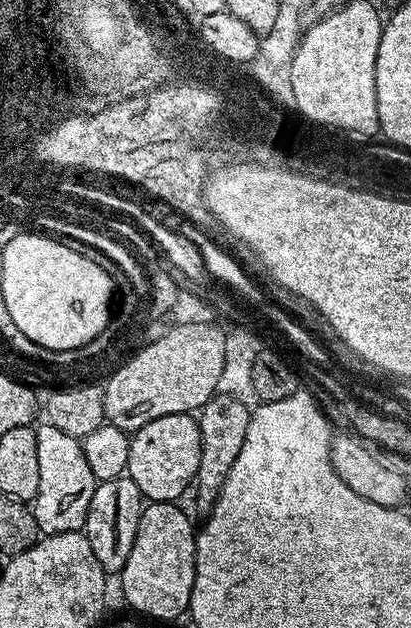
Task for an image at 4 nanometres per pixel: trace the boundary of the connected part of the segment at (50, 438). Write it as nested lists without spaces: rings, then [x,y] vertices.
[[[43,422],[41,426],[36,430],[36,462],[40,465],[40,489],[32,500],[36,525],[43,536],[82,531],[86,526],[88,505],[92,505],[92,493],[96,486],[94,474],[92,469],[88,469],[88,461],[84,458],[84,449],[80,440],[76,437],[68,437],[68,433],[56,429],[51,423]]]

